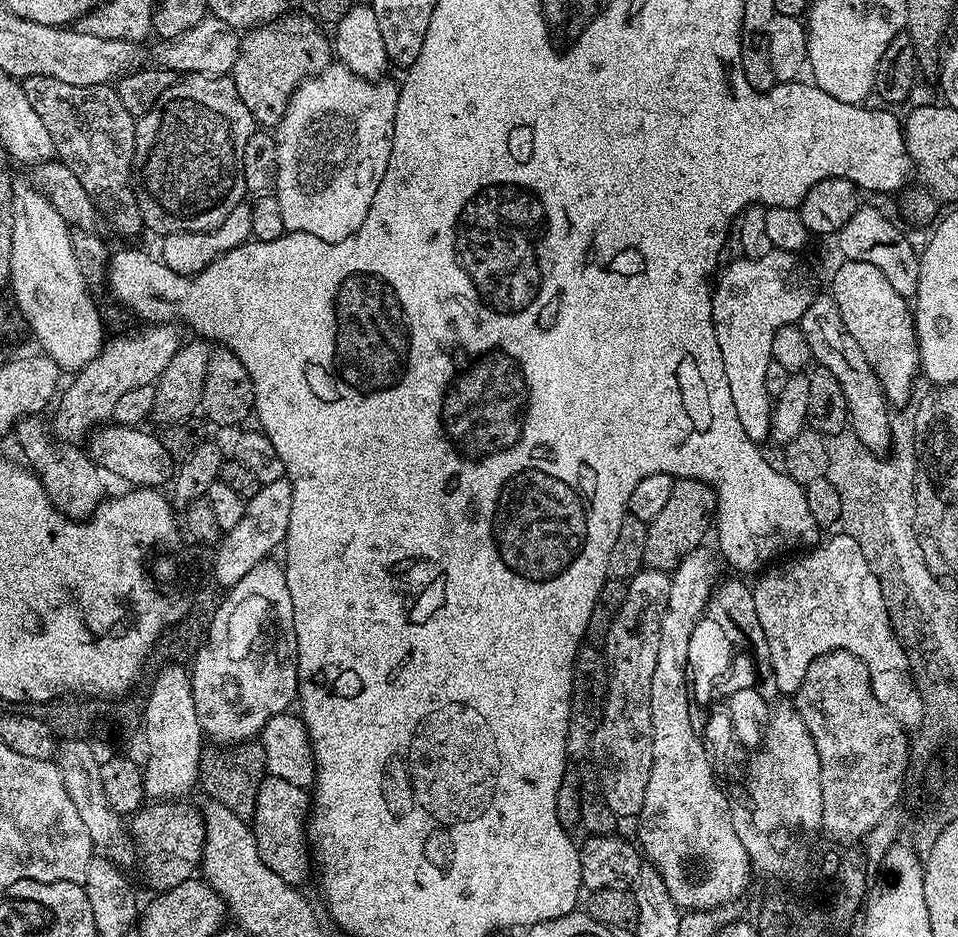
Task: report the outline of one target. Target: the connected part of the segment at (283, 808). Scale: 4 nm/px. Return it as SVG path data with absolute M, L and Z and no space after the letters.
M265 775L258 790L256 809L250 821L262 862L282 878L282 882L293 886L304 886L310 868L310 844L306 839L306 821L310 816L310 796L305 789L286 782L286 778Z

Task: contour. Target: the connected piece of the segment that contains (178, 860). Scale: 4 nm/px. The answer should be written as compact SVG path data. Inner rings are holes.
M152 802L135 813L130 820L130 831L134 837L138 853L139 867L144 867L144 876L161 893L174 886L182 886L182 882L193 879L201 871L200 859L204 853L204 818L196 812L188 802Z

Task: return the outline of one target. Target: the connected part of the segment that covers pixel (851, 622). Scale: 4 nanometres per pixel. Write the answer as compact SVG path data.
M832 535L836 536L830 537L828 541L825 539L807 554L785 559L780 562L785 564L777 563L769 567L759 577L761 580L751 585L754 610L758 610L758 622L766 633L766 646L770 646L770 666L777 693L795 694L800 691L802 678L806 678L806 670L810 670L814 654L849 652L868 667L874 694L886 706L888 712L896 717L896 721L903 724L905 729L919 729L924 723L922 694L918 694L918 686L912 677L906 650L898 642L892 629L886 602L882 598L882 586L874 570L870 570L866 557L862 554L862 546L858 546L852 536Z

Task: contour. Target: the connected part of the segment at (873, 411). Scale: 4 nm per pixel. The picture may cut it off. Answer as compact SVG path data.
M817 294L798 323L802 334L806 334L806 342L810 342L813 361L819 364L820 360L819 367L838 378L846 394L851 435L856 436L858 442L862 442L862 446L866 446L871 452L887 453L894 444L892 416L888 413L890 405L870 362L866 362L866 354L862 354L858 342L850 338L842 322L842 313L838 311L838 302L834 302L830 294Z

